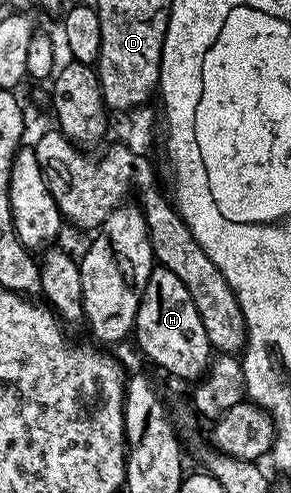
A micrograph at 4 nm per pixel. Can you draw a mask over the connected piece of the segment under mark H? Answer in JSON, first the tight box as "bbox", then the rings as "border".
{"bbox":[135,264,214,380],"border":[[[156,264],[150,272],[149,282],[145,286],[144,295],[137,308],[135,338],[141,350],[154,365],[161,366],[166,373],[177,374],[180,378],[192,378],[191,380],[203,378],[208,373],[208,364],[214,357],[212,345],[206,336],[206,328],[202,326],[202,316],[198,314],[198,308],[194,306],[190,292],[186,292],[186,284],[182,284],[182,280],[178,280],[178,276],[170,272],[170,268],[159,264]]]}

